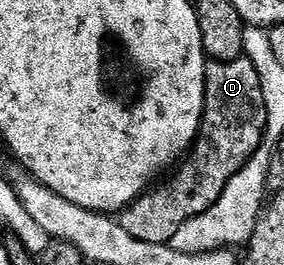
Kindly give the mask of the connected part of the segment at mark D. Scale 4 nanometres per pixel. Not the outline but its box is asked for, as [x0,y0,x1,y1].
[117,56,267,246]

